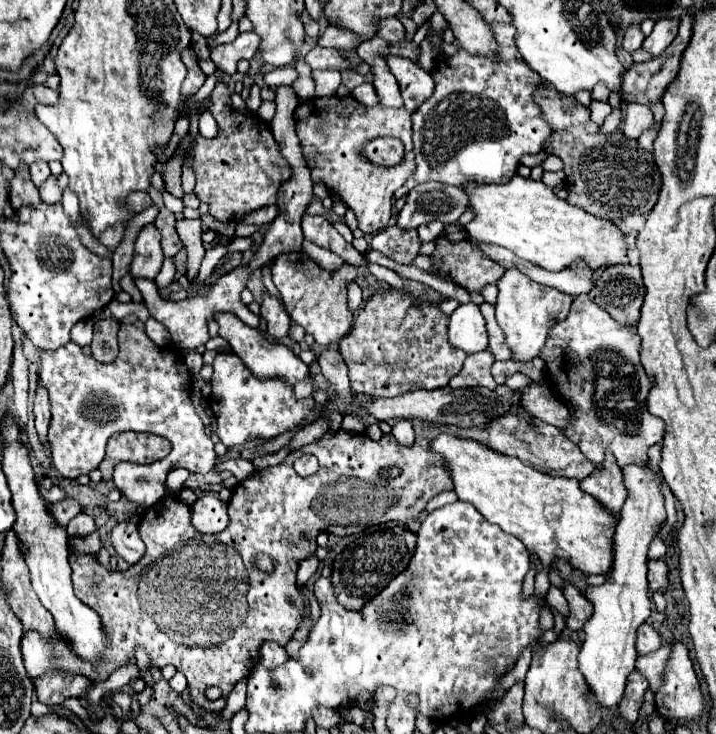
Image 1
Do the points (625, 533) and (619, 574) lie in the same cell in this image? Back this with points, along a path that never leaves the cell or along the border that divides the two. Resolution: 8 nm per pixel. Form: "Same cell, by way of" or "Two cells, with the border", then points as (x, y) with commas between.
Same cell, by way of (623, 554)

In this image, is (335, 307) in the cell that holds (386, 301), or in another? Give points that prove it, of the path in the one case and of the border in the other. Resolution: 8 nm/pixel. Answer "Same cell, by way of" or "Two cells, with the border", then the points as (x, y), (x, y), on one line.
Two cells, with the border (339, 341), (342, 340), (342, 337), (345, 337), (351, 331), (351, 326), (353, 326), (355, 314)

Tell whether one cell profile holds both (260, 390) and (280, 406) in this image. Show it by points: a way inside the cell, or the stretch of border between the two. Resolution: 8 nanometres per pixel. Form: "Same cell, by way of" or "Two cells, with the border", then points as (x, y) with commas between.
Same cell, by way of (272, 396)

